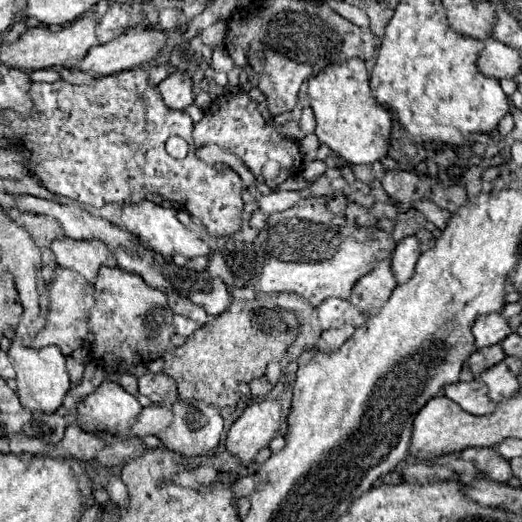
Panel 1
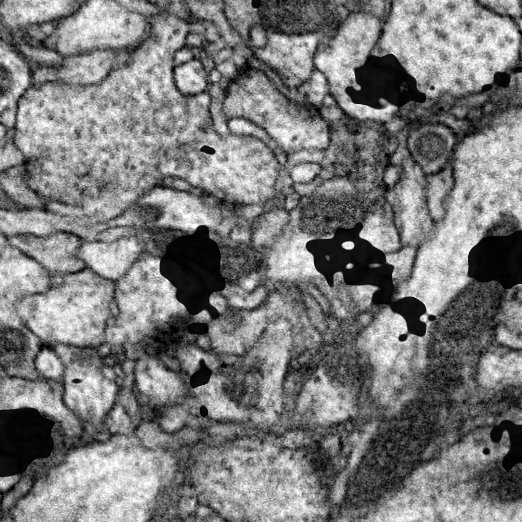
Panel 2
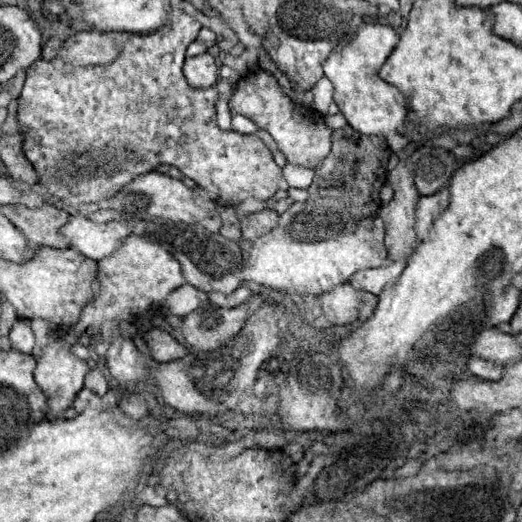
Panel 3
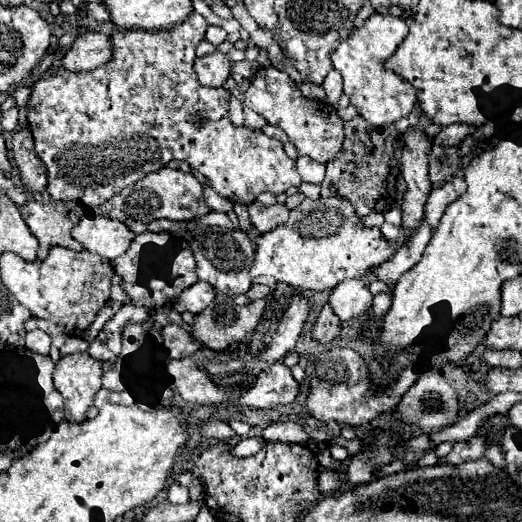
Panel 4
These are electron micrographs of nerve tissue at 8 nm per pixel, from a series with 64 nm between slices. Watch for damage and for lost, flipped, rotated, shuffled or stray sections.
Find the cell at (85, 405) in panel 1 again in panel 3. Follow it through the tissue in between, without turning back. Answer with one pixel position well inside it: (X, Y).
(124, 360)

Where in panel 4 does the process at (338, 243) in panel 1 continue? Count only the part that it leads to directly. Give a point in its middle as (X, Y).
(322, 243)

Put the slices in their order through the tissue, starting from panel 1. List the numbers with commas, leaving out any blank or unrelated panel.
1, 2, 3, 4

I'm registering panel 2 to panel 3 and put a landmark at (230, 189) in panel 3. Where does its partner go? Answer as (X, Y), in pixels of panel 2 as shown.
(235, 193)

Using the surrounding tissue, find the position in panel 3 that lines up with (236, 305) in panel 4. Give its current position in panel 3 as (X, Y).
(219, 309)

